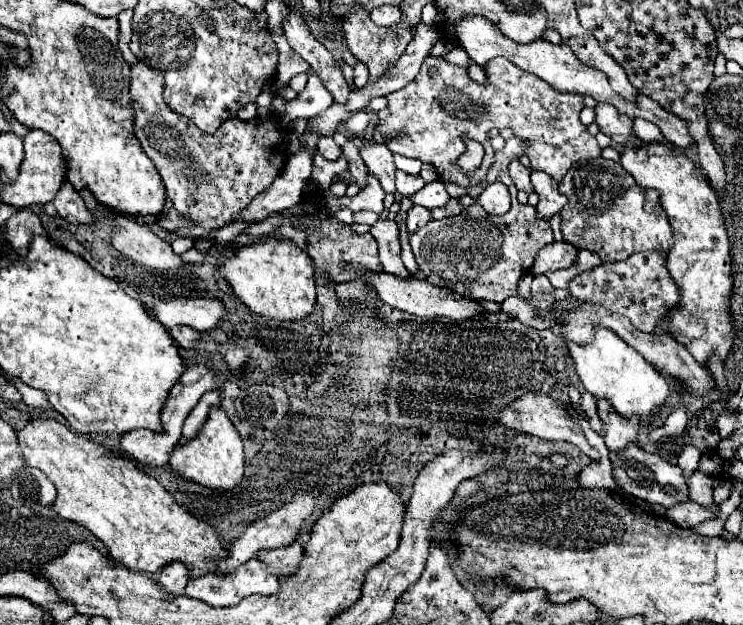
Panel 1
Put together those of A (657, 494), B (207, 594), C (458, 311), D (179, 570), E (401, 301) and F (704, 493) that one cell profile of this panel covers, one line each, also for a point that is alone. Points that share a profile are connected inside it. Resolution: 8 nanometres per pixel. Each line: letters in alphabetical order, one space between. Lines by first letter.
A
B
C E
D
F

